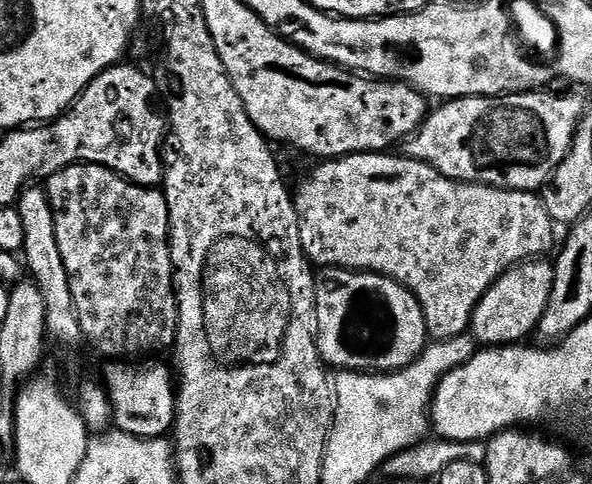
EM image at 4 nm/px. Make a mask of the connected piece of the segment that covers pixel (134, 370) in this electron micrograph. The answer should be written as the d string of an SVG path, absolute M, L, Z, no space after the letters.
M150 359L147 365L142 363L110 363L106 369L104 384L110 395L112 421L123 433L133 437L161 437L165 438L174 427L174 409L178 405L176 396L176 377L169 364L161 365L158 359Z

